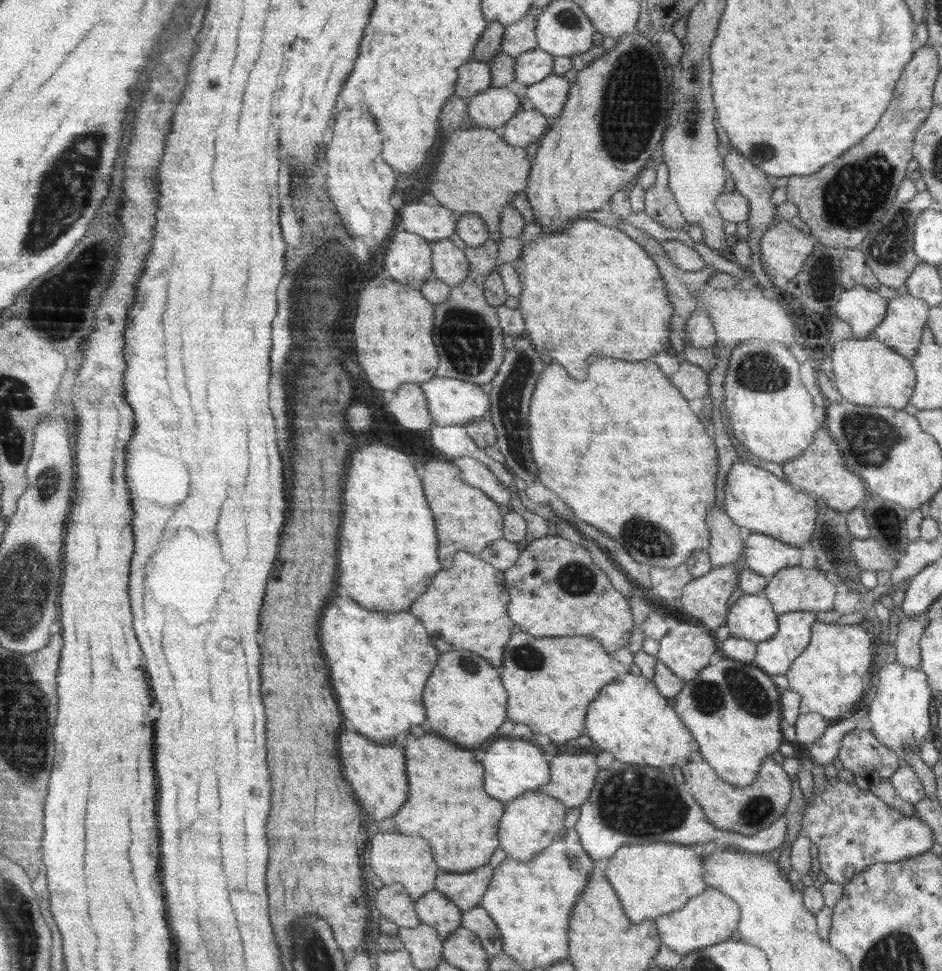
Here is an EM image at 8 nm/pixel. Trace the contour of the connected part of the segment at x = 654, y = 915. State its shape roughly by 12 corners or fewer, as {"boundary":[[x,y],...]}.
{"boundary":[[624,845],[603,864],[636,923],[706,886],[693,845]]}

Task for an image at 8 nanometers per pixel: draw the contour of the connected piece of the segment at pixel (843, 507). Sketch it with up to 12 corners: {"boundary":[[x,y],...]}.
{"boundary":[[826,427],[782,464],[794,488],[842,514],[869,503]]}

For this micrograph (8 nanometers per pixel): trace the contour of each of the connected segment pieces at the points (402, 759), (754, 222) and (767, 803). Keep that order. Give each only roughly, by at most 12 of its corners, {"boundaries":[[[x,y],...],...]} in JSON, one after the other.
{"boundaries":[[[344,730],[339,749],[368,819],[410,800],[405,737]],[[734,147],[722,151],[735,191],[749,200],[754,260],[761,236],[778,219],[774,184]],[[771,756],[756,782],[728,784],[685,764],[692,794],[719,829],[744,836],[784,815],[791,778]]]}

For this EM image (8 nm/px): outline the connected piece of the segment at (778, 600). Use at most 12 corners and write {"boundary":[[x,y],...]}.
{"boundary":[[787,568],[762,595],[785,612],[828,612],[840,586],[818,569]]}

